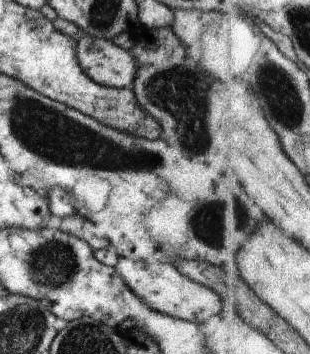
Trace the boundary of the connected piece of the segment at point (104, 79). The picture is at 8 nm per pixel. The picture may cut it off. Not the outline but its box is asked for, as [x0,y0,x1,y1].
[75,36,135,88]

